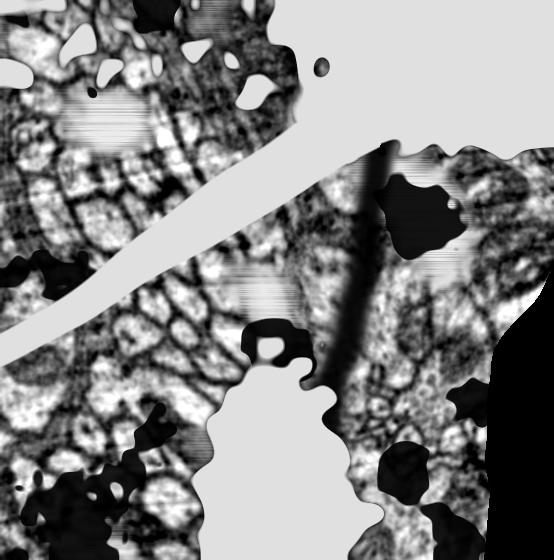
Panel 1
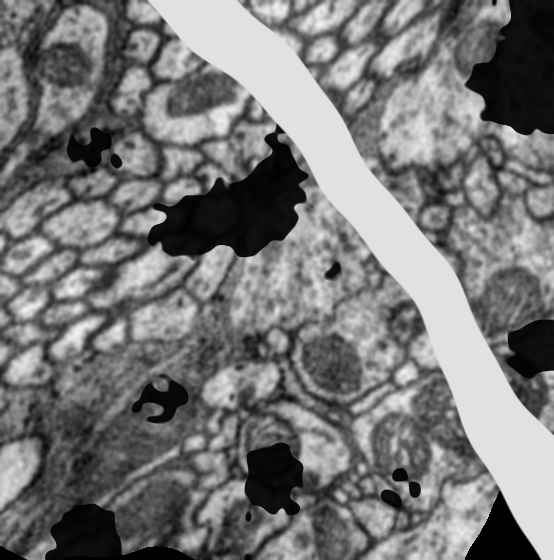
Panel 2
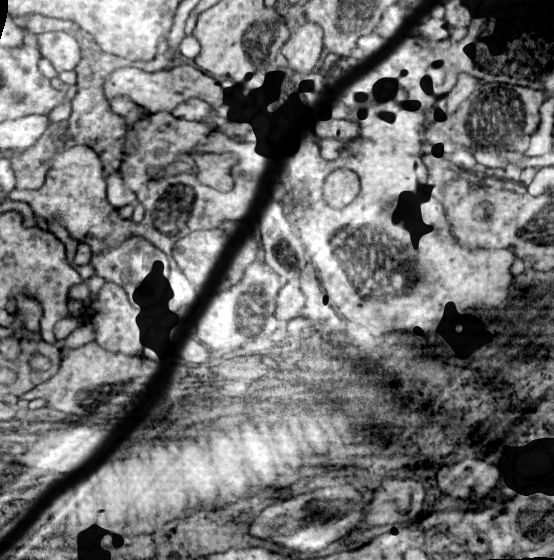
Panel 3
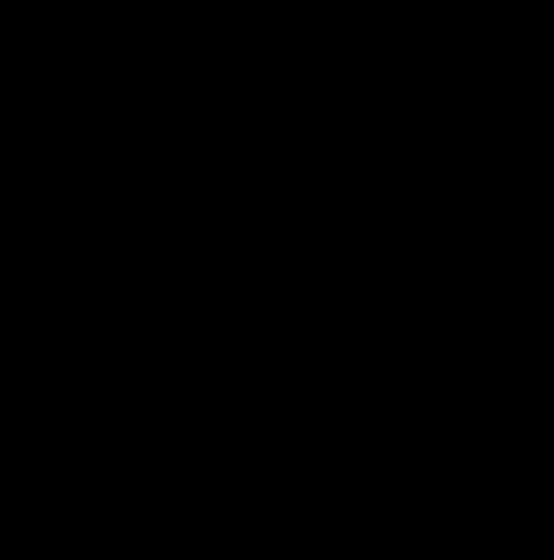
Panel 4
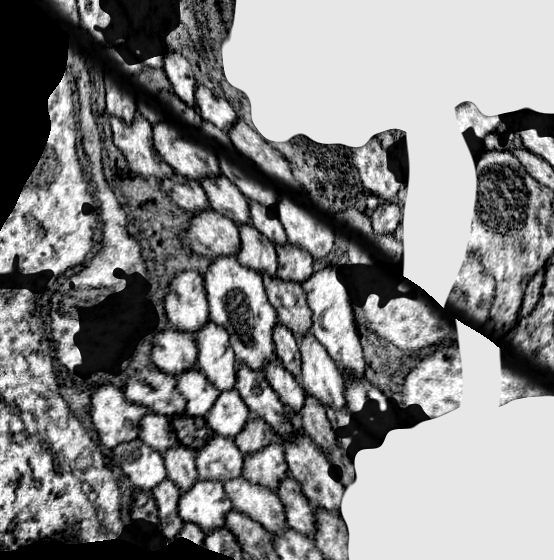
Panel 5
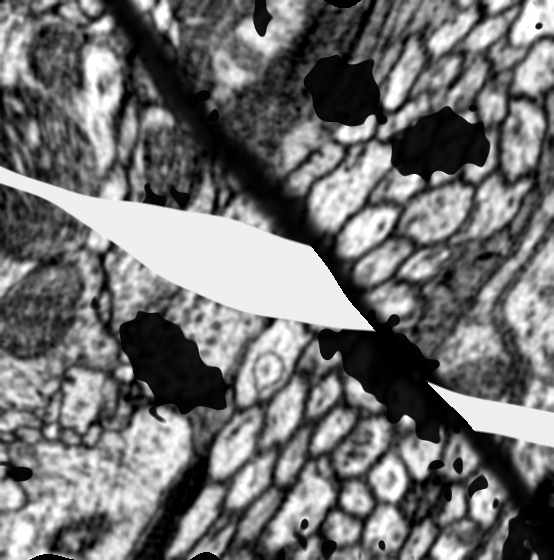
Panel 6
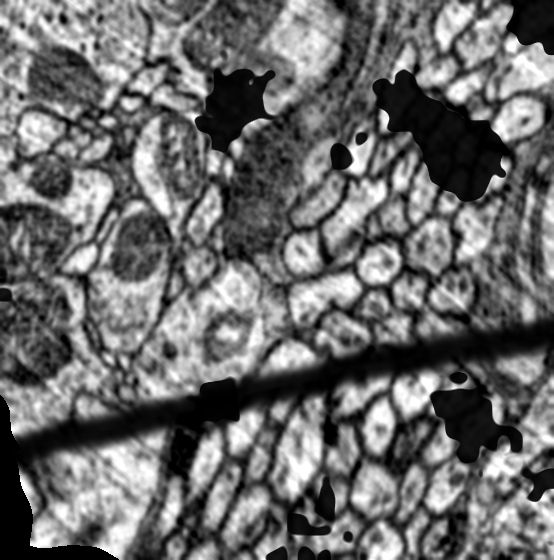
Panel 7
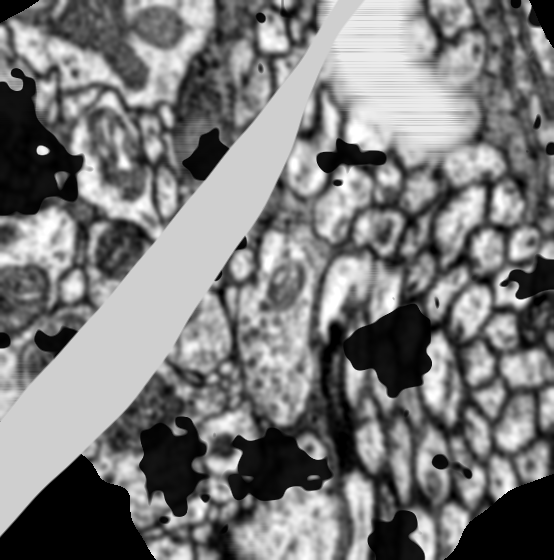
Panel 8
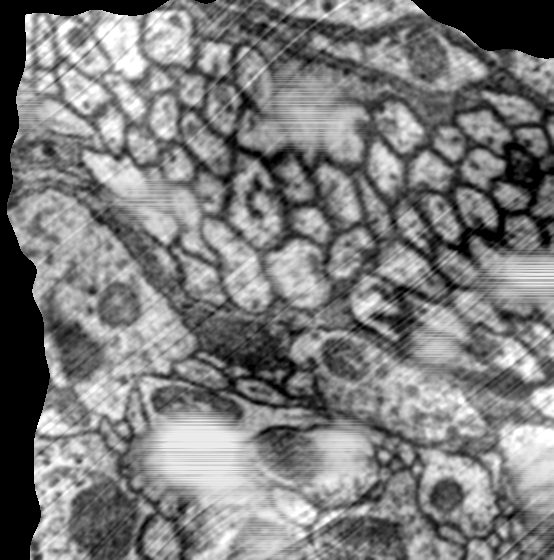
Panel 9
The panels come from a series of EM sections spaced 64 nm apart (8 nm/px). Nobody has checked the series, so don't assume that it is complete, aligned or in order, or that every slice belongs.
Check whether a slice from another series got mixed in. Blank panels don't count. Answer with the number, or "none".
3

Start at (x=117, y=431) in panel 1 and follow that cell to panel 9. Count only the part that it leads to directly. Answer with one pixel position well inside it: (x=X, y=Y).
(x=426, y=170)

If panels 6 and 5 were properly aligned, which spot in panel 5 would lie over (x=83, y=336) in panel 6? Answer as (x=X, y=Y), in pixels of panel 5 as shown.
(x=531, y=335)

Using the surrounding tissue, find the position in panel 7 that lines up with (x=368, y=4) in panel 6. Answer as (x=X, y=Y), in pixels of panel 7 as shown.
(x=359, y=11)

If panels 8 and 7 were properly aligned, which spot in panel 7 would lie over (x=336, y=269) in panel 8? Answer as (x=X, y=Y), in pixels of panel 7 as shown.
(x=287, y=345)

